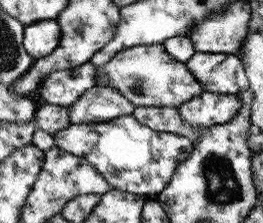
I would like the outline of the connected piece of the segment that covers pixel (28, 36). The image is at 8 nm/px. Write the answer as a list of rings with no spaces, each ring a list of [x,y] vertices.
[[[56,20],[37,21],[24,30],[24,47],[33,58],[47,57],[60,44],[62,30]]]

